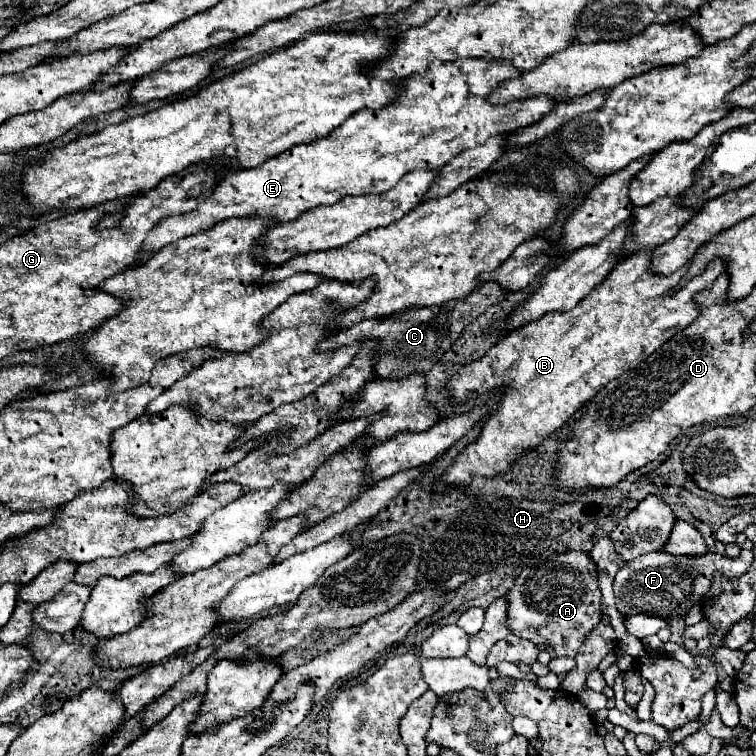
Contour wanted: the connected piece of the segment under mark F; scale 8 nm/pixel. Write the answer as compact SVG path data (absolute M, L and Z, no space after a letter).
M751 542L743 544L739 558L727 558L715 552L709 552L705 556L695 556L695 558L671 556L665 552L643 554L641 558L625 562L619 568L613 580L613 590L617 598L615 606L623 616L647 614L647 616L659 616L665 620L681 620L695 602L701 602L701 598L709 590L709 584L715 572L723 572L731 578L737 578L745 574L745 570L749 570L751 562L753 562Z

